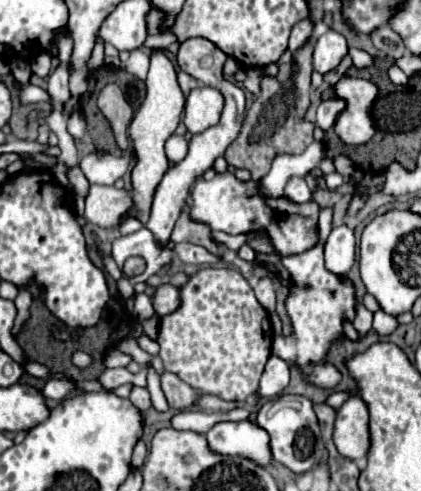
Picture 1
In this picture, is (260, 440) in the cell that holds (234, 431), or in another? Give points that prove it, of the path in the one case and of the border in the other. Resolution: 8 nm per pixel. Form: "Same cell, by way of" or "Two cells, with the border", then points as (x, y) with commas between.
Same cell, by way of (246, 439)

